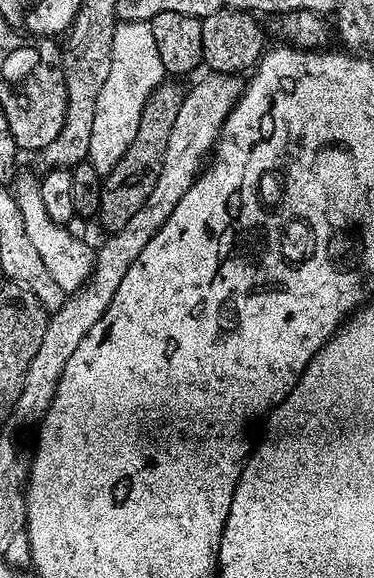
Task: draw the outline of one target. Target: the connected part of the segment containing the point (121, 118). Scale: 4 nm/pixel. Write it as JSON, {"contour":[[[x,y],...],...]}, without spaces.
{"contour":[[[119,21],[113,31],[113,63],[109,63],[109,79],[105,79],[101,95],[97,95],[93,135],[89,138],[87,152],[87,160],[99,174],[111,173],[121,155],[129,151],[129,143],[133,143],[137,135],[137,123],[141,123],[145,99],[149,99],[151,92],[164,80],[161,55],[157,55],[157,43],[150,24],[146,21]]]}

